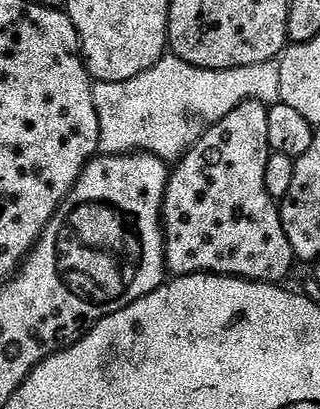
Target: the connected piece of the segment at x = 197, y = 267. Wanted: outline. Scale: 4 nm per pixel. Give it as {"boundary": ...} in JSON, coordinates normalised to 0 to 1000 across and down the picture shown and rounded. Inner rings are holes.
{"boundary":[[[759,249],[719,274],[691,298],[653,306],[613,340],[597,367],[547,399],[544,413],[525,428],[525,457],[513,482],[513,648],[541,672],[581,670],[700,670],[709,680],[766,680],[784,689],[884,692],[888,677],[913,660],[919,623],[906,606],[906,587],[894,587],[894,567],[881,557],[875,509],[866,487],[831,469],[831,391],[844,391],[844,293],[838,259],[822,249]]]}

